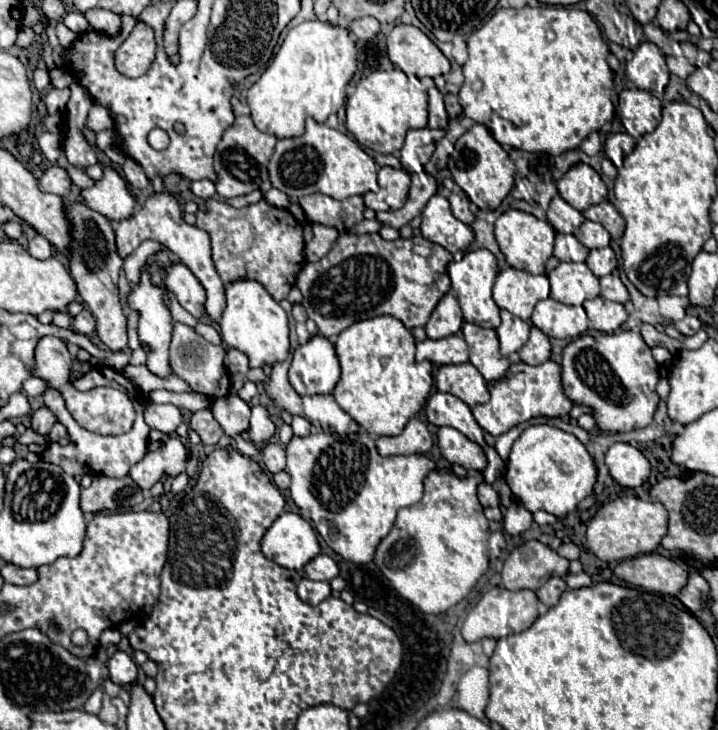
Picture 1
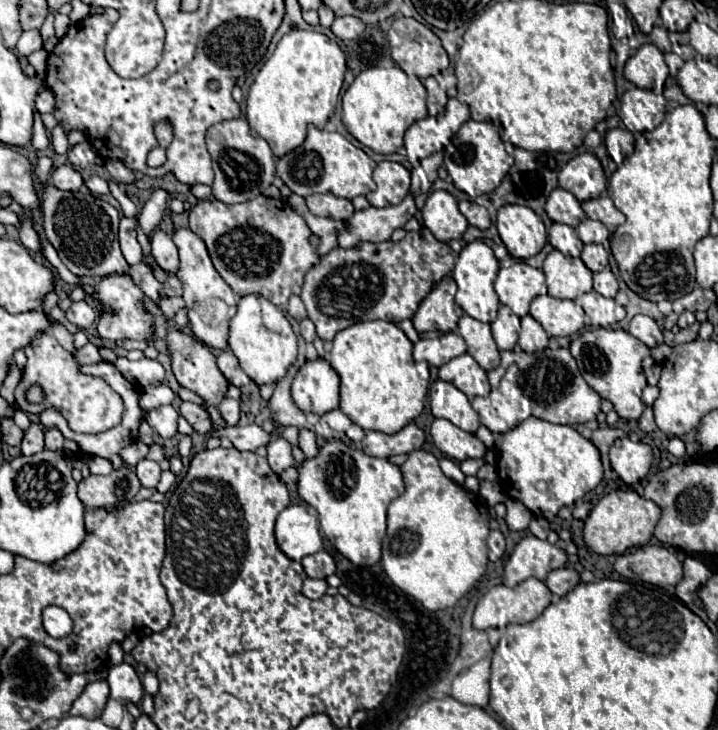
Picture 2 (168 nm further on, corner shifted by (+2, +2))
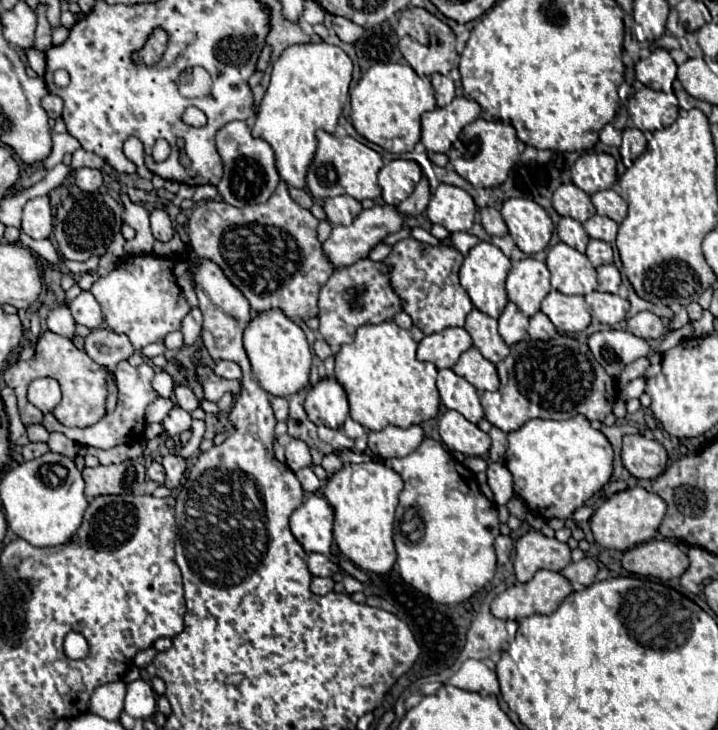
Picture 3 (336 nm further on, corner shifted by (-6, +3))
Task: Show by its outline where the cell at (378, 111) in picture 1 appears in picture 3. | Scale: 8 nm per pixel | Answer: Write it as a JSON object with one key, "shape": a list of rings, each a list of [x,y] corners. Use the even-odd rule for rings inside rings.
{"shape":[[[377,62],[367,70],[359,84],[350,91],[350,121],[369,142],[387,152],[411,152],[421,136],[421,114],[435,110],[435,96],[430,77],[420,77],[406,62]]]}

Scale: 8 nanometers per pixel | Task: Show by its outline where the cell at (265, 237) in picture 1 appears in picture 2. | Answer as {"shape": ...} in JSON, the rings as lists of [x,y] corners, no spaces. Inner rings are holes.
{"shape":[[[259,195],[251,201],[239,203],[239,205],[225,205],[217,199],[205,199],[199,201],[189,211],[189,229],[199,235],[209,251],[209,257],[217,269],[217,273],[227,281],[227,285],[239,295],[261,295],[269,299],[277,307],[285,307],[291,295],[299,295],[303,287],[305,273],[319,263],[321,255],[317,249],[309,243],[311,229],[307,223],[291,209],[291,205],[283,199],[273,199]]]}

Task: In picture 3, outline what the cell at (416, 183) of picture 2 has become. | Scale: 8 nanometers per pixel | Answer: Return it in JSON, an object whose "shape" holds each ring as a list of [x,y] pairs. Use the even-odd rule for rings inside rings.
{"shape":[[[423,176],[421,182],[415,186],[413,194],[411,194],[405,202],[401,202],[401,204],[397,206],[397,210],[403,212],[403,214],[413,214],[413,216],[417,216],[417,214],[421,214],[421,212],[427,208],[429,198],[431,198],[431,192],[429,192],[429,180]]]}

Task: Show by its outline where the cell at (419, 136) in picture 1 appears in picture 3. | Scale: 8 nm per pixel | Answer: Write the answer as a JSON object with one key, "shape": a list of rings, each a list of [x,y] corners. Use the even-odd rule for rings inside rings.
{"shape":[[[456,97],[451,104],[435,108],[421,116],[421,144],[429,154],[447,154],[462,129],[479,118],[481,107],[465,97]]]}

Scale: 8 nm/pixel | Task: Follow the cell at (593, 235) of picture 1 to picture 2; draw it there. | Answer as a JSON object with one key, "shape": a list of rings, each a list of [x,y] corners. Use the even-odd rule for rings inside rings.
{"shape":[[[583,219],[577,225],[575,231],[577,231],[577,235],[583,243],[601,243],[601,245],[605,245],[607,239],[609,239],[607,227],[599,221],[593,221],[593,219]]]}

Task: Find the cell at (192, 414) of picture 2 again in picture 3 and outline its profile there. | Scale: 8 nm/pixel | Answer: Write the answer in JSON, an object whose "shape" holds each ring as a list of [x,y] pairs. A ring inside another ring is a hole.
{"shape":[[[175,386],[175,398],[177,398],[177,404],[185,410],[185,412],[193,412],[195,408],[199,408],[199,400],[197,396],[185,388],[185,386]]]}

